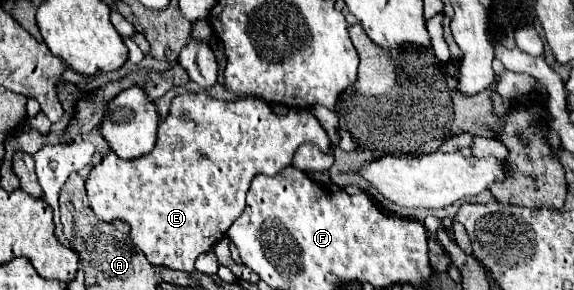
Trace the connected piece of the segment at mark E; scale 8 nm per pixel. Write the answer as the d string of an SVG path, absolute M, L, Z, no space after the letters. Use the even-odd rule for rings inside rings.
M184 92L172 100L168 116L160 122L160 138L148 156L120 160L110 152L100 164L92 166L90 176L86 178L88 204L102 222L128 222L132 242L152 264L192 272L198 254L212 250L244 210L244 196L252 178L258 174L276 176L284 166L292 164L296 148L304 142L314 142L324 152L330 148L328 134L308 108L290 108L286 116L276 116L268 102L254 96L226 102L208 96L206 92ZM182 110L188 112L188 120L180 118Z

